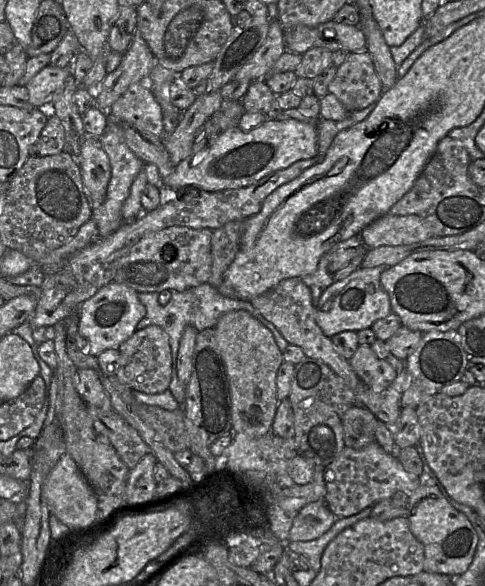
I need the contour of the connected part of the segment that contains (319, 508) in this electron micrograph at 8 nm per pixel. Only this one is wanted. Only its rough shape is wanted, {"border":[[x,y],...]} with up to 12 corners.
{"border":[[324,501],[294,518],[288,542],[318,539],[336,519]]}

